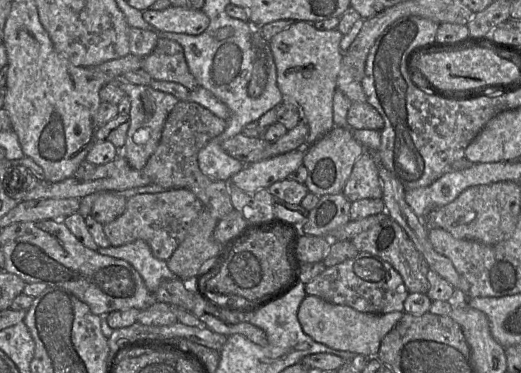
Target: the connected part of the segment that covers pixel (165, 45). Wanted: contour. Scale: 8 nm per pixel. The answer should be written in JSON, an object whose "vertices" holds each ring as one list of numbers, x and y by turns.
{"vertices":[[159,38,154,50,143,58,142,69,153,80,177,82,189,91,199,86,188,68,183,47,167,38]]}

